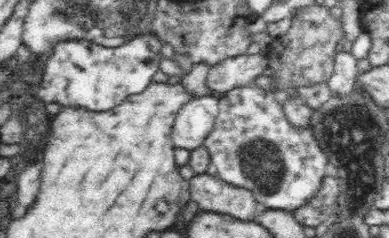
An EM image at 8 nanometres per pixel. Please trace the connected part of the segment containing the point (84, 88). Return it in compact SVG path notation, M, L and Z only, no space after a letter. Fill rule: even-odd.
M150 30L146 35L140 35L124 45L114 47L94 45L94 43L80 43L80 40L63 41L53 47L53 53L46 63L42 80L39 83L38 100L46 106L49 103L57 103L62 108L80 108L103 112L119 106L125 97L143 92L152 80L159 78L159 68L163 55L160 53L161 43L151 35Z

